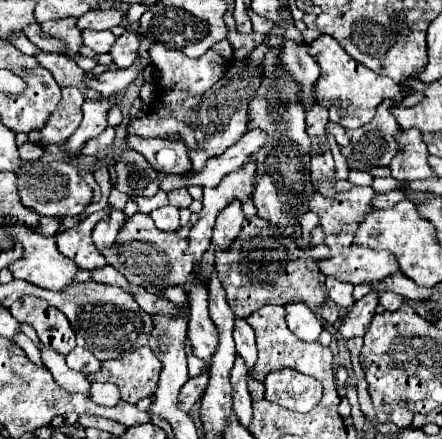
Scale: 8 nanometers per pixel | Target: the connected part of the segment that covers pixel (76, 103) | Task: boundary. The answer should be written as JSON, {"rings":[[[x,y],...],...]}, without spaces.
{"rings":[[[63,90],[63,98],[61,98],[57,110],[39,130],[41,142],[59,144],[59,142],[67,140],[79,128],[79,124],[83,120],[83,114],[81,114],[83,102],[85,102],[85,98],[83,98],[83,94],[79,94],[79,90]]]}

